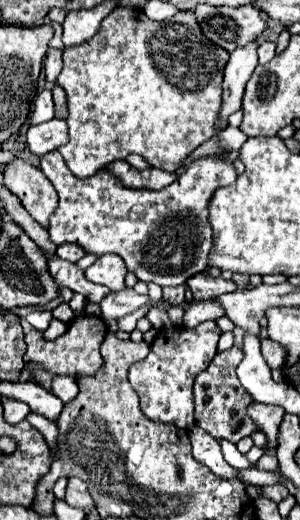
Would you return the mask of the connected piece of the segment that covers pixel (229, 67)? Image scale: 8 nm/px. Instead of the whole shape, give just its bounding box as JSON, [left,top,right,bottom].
[218,40,258,128]

